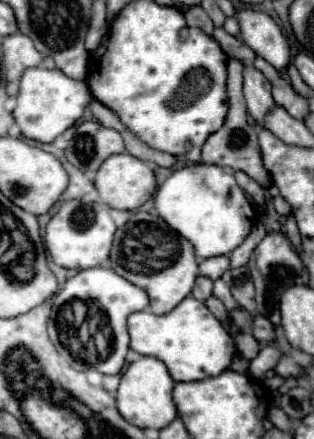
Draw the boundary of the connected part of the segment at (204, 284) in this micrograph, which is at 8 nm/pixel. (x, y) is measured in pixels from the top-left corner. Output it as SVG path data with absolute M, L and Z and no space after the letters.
M198 276L196 278L196 284L192 288L192 296L196 300L206 300L208 296L212 296L212 280L210 278L204 278L204 276Z

